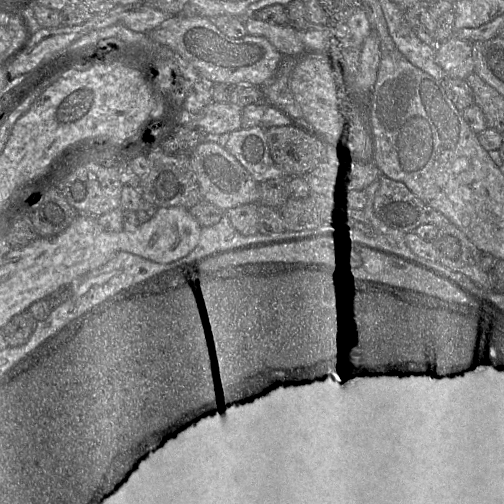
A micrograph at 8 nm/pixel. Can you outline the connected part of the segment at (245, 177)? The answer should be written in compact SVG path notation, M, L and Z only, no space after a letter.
M205 139L193 151L191 164L200 186L201 199L223 211L244 204L258 204L258 184L247 170L224 147L213 139Z

